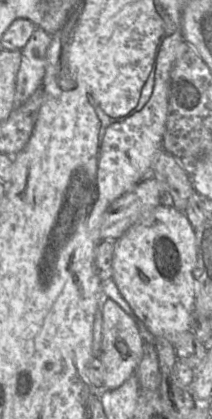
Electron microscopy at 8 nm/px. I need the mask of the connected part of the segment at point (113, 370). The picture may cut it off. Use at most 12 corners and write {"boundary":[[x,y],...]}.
{"boundary":[[113,300],[102,306],[106,390],[136,371],[144,341]]}

